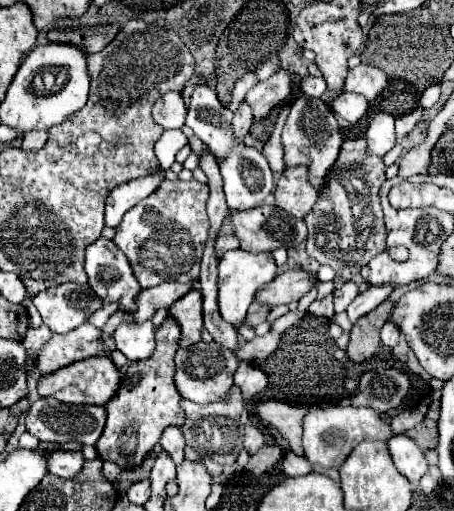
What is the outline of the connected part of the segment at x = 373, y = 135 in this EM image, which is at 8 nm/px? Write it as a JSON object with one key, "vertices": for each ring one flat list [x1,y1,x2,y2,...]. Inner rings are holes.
{"vertices":[[376,113,370,119,366,139,368,139,368,153,370,155,378,155,378,157,386,155,396,143,394,117,388,113]]}

